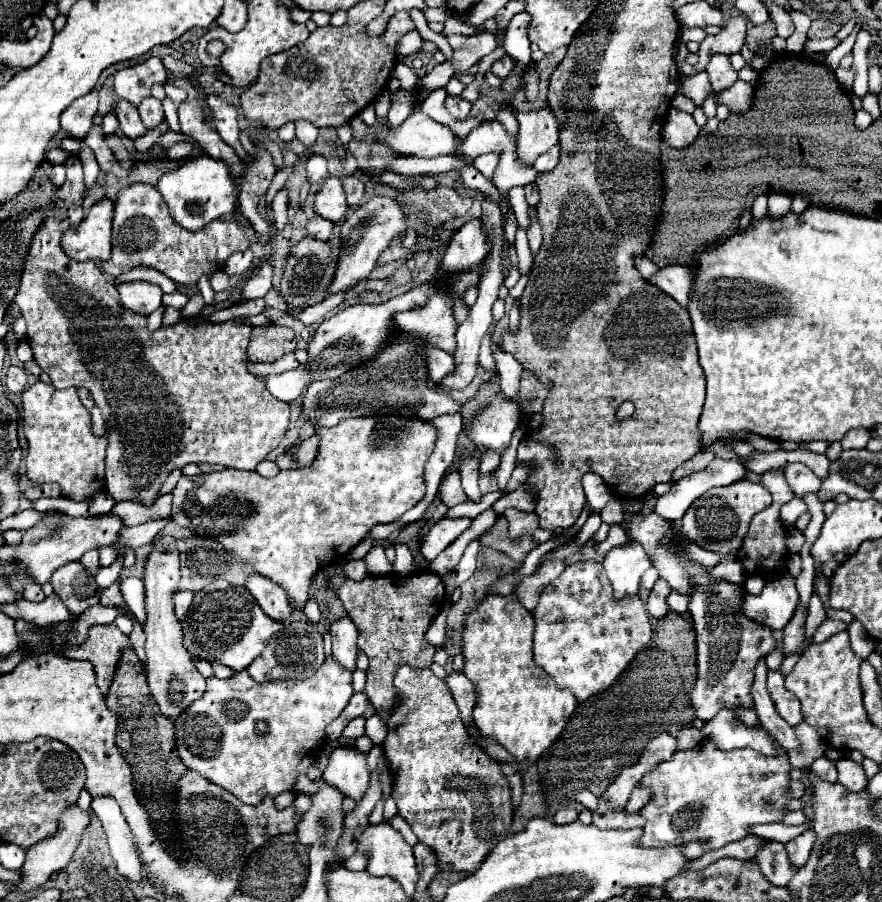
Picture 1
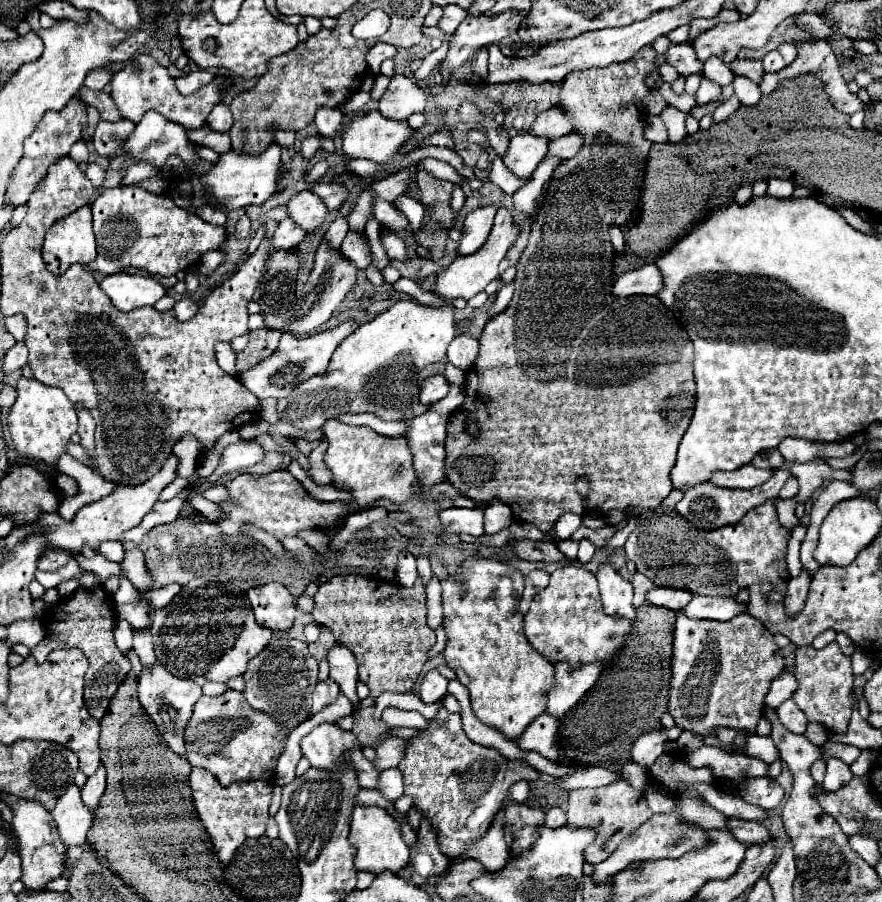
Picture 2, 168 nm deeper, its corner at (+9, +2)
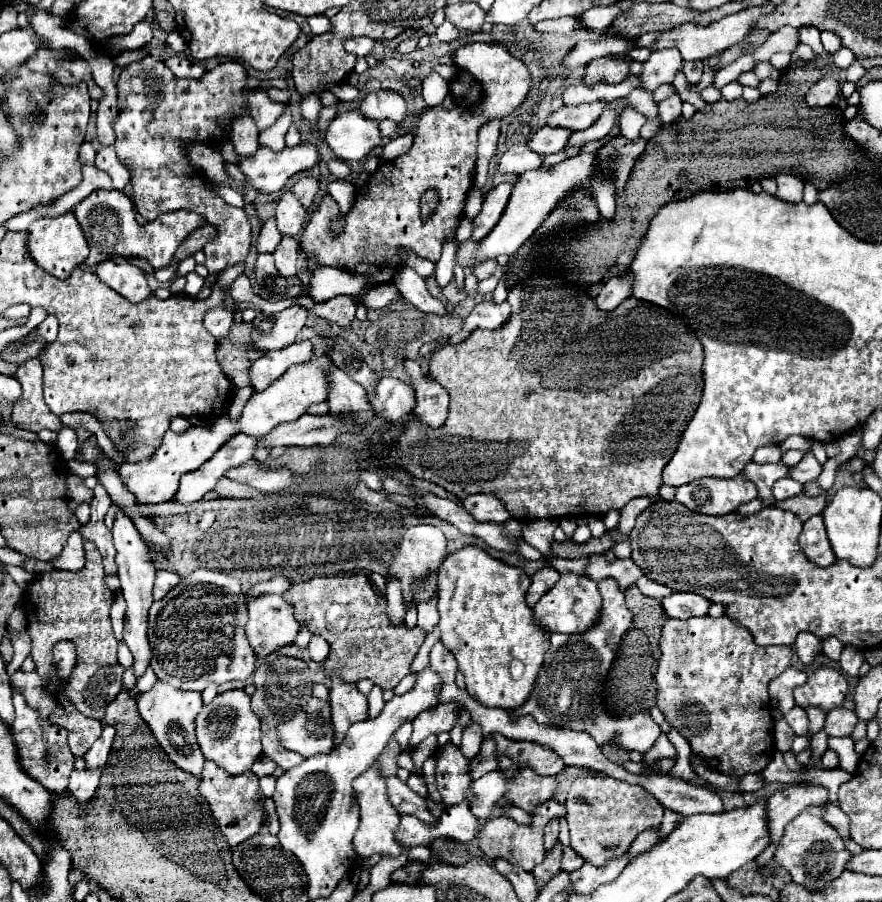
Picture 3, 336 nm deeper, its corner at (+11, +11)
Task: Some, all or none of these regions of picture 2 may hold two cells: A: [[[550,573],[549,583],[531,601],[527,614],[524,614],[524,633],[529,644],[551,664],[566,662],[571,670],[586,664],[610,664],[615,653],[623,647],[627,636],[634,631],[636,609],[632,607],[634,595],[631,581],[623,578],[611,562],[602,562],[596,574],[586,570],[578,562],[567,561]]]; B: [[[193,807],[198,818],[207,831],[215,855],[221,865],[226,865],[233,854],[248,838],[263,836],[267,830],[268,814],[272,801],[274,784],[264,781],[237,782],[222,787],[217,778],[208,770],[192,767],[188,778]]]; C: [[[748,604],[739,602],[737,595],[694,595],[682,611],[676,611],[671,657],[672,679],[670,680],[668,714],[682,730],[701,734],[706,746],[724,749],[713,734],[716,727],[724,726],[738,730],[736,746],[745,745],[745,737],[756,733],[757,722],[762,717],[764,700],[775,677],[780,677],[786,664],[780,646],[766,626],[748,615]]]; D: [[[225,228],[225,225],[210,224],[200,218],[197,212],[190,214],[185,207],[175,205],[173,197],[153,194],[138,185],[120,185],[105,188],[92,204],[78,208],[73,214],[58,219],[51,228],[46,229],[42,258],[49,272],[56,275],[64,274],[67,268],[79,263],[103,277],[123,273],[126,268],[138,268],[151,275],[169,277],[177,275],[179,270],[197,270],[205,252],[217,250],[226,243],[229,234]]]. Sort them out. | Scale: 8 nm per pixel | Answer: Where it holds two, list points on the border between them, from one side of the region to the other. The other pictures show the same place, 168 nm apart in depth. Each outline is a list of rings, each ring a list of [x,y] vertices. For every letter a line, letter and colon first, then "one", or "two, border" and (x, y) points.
A: two, border (596, 574), (602, 608), (611, 615), (624, 616), (633, 621)
B: one
C: two, border (683, 610), (690, 617), (720, 620), (746, 614)
D: two, border (91, 204), (96, 255), (86, 265)

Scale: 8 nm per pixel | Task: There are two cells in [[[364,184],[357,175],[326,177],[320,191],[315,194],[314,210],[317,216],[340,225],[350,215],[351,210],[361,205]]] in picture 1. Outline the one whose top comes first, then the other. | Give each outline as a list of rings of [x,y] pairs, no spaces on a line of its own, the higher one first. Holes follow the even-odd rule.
[[[357,175],[346,176],[341,178],[344,193],[346,194],[346,203],[353,210],[361,205],[362,197],[364,196],[364,184],[360,181]]]
[[[326,177],[315,195],[312,210],[322,219],[335,222],[338,226],[350,215],[340,177]]]

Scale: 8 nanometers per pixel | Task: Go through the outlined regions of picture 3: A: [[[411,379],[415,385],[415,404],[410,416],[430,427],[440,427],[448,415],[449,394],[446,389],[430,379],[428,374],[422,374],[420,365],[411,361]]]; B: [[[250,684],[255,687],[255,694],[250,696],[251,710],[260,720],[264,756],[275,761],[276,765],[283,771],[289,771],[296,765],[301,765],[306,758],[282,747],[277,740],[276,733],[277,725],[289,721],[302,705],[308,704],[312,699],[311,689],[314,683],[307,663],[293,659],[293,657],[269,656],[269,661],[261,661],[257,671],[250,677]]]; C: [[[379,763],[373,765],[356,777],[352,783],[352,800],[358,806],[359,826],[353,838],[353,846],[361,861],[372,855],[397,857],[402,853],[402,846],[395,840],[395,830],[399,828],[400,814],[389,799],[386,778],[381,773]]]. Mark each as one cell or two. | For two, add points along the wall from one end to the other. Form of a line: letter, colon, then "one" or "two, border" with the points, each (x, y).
A: one
B: one
C: one

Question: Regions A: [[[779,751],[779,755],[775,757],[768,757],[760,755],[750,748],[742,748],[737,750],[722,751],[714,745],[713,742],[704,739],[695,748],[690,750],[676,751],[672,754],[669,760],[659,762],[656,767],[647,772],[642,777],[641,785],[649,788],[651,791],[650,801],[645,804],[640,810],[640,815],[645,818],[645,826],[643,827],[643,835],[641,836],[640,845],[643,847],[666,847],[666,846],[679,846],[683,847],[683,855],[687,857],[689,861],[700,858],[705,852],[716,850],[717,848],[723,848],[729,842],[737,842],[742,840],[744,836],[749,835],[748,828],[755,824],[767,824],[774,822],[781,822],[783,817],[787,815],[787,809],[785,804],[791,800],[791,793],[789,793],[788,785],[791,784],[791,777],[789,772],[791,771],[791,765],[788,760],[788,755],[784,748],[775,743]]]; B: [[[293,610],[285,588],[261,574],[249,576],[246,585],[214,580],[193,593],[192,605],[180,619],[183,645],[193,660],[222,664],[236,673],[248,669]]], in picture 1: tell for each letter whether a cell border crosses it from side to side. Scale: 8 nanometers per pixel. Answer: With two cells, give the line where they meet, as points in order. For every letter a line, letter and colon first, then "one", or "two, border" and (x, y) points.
A: one
B: two, border (245, 585), (244, 587), (259, 605), (259, 608), (281, 624)

